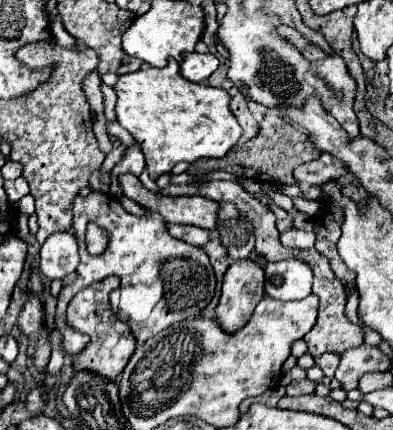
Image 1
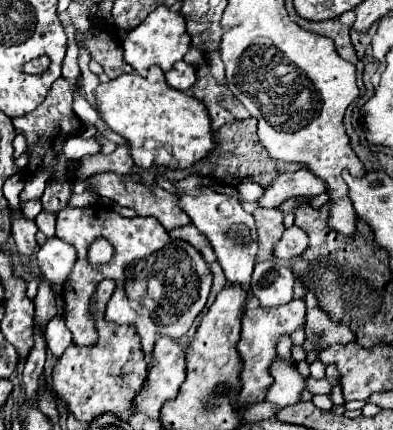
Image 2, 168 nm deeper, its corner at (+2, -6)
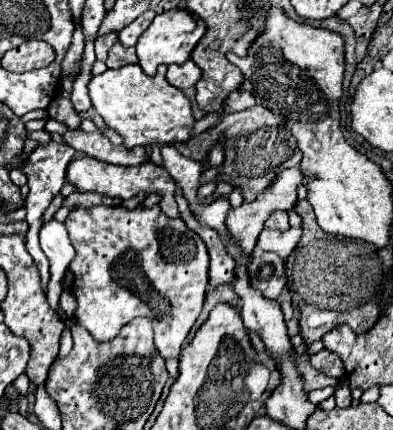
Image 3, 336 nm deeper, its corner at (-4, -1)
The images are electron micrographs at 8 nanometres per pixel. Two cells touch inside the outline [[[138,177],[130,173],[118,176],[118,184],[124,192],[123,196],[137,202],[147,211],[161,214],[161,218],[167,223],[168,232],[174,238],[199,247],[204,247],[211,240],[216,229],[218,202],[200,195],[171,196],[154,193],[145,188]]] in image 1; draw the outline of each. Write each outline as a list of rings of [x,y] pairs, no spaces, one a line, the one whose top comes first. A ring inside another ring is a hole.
[[[130,173],[118,176],[123,196],[137,202],[147,211],[161,214],[167,224],[197,226],[214,233],[218,202],[200,195],[171,196],[154,193],[145,188],[138,177]]]
[[[167,224],[168,232],[174,238],[199,247],[204,247],[211,240],[213,233],[197,226]]]

